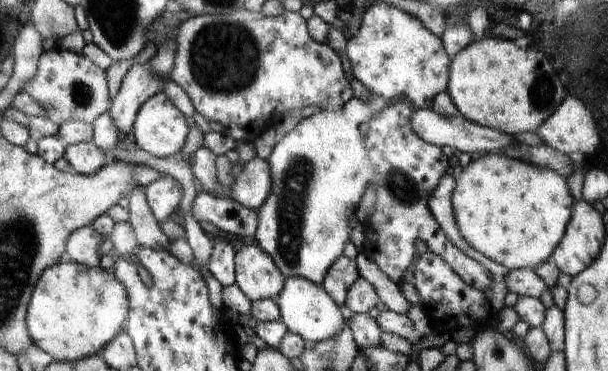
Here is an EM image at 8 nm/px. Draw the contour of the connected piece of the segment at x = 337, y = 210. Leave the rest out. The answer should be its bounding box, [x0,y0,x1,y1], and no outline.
[255,110,375,285]

